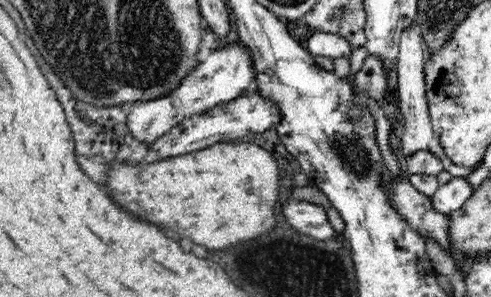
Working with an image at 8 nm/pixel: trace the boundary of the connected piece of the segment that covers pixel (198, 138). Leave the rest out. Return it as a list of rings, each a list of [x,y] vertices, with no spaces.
[[[253,89],[236,100],[228,101],[228,104],[221,103],[208,109],[204,114],[184,119],[149,146],[150,150],[154,150],[160,158],[168,158],[168,156],[178,156],[178,154],[202,150],[206,146],[213,146],[216,142],[226,141],[228,138],[242,138],[242,136],[248,136],[254,132],[264,132],[272,124],[280,124],[280,122],[280,106],[273,99],[266,98],[260,94],[260,91]]]

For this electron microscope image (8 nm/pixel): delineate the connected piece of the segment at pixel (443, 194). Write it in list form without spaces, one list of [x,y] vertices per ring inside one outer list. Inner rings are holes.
[[[452,177],[450,182],[439,185],[431,196],[433,206],[442,214],[452,214],[466,202],[473,193],[470,183],[464,177]]]

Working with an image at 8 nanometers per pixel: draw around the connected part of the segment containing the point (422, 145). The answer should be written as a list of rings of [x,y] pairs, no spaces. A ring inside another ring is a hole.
[[[412,24],[405,26],[401,34],[401,41],[399,42],[399,54],[397,56],[396,72],[398,73],[398,98],[401,98],[401,113],[405,117],[405,128],[402,129],[400,135],[400,150],[401,158],[404,159],[414,152],[425,150],[435,154],[443,162],[444,168],[452,176],[464,176],[472,170],[468,168],[460,168],[452,161],[447,160],[443,156],[442,146],[439,145],[438,138],[434,134],[434,129],[431,128],[429,119],[429,106],[426,102],[426,83],[423,81],[423,58],[424,50],[420,44],[420,36],[416,32],[416,28]]]

